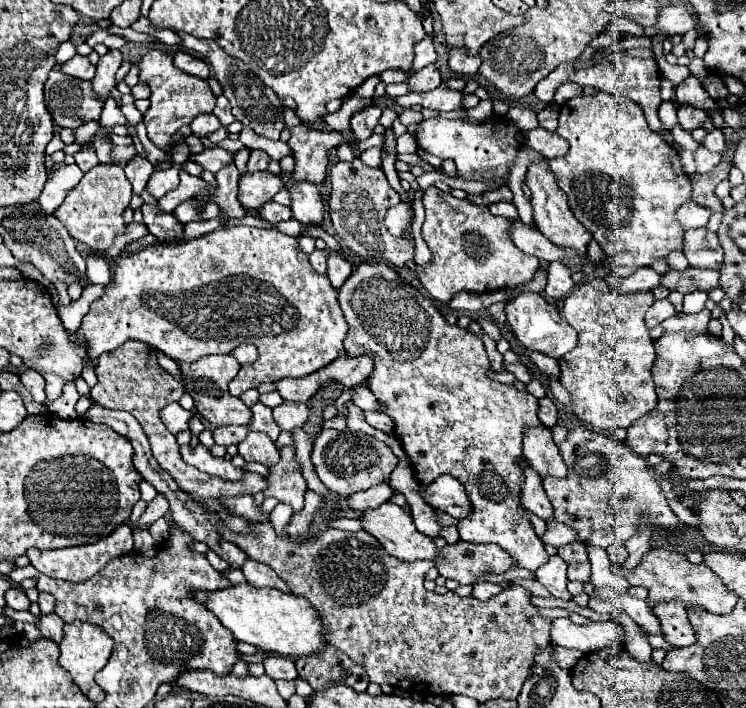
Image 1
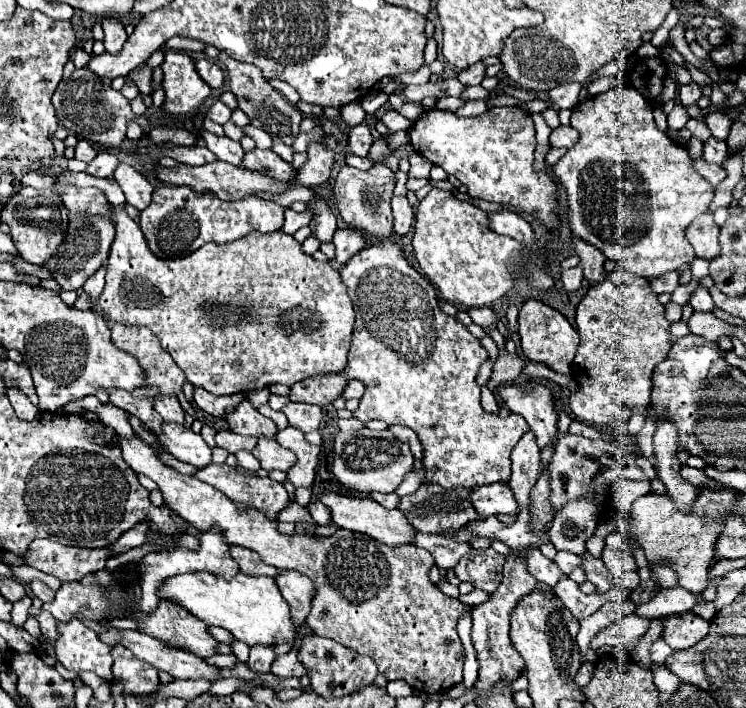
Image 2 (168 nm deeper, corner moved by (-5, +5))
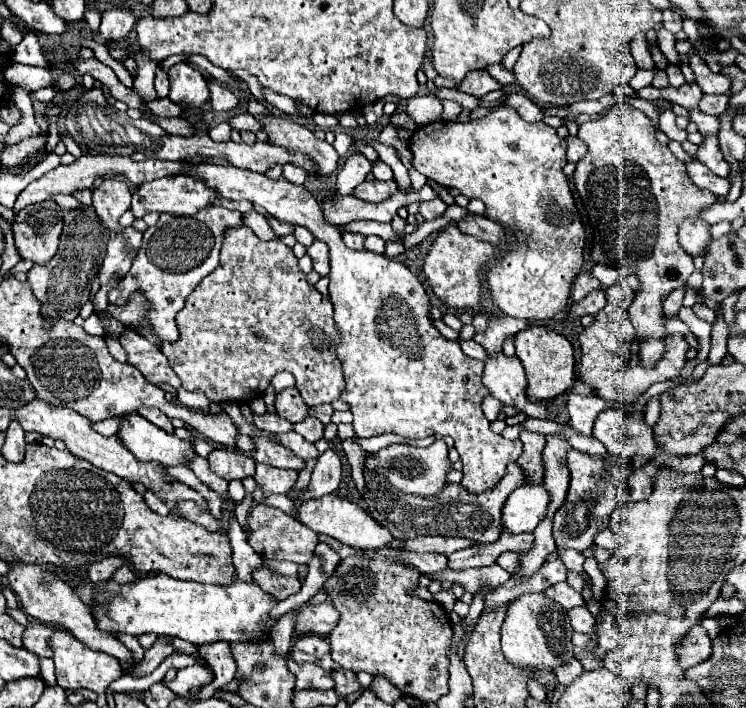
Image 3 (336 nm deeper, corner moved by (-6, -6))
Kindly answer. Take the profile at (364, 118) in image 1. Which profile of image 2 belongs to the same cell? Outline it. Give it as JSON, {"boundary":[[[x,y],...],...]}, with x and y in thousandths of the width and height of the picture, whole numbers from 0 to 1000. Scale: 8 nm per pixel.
{"boundary":[[[489,174],[471,179],[465,191],[465,205],[462,205],[462,219],[479,219],[479,222],[492,222],[495,210],[500,205],[500,194],[495,188],[495,179]]]}

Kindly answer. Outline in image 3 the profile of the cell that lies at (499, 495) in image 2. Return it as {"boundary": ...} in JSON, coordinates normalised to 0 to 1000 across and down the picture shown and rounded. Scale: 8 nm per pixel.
{"boundary":[[[727,684],[692,689],[692,695],[684,695],[673,718],[676,746],[686,754],[713,751],[729,732],[735,709],[737,701]]]}

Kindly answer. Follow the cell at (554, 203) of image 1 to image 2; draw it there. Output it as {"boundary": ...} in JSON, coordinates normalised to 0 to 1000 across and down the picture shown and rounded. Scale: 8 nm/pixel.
{"boundary":[[[771,338],[771,355],[773,360],[779,363],[779,380],[782,380],[782,391],[792,400],[792,403],[800,403],[806,397],[811,397],[814,386],[808,380],[808,371],[811,371],[811,363],[808,357],[803,357],[798,349],[792,346],[784,346],[784,340],[776,340]]]}

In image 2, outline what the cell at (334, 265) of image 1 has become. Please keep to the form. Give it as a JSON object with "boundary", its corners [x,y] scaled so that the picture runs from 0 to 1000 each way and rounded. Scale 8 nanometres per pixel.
{"boundary":[[[462,321],[462,323],[452,323],[449,335],[446,335],[449,352],[452,352],[452,366],[449,366],[449,377],[465,371],[476,357],[481,357],[489,349],[489,332],[479,323]]]}

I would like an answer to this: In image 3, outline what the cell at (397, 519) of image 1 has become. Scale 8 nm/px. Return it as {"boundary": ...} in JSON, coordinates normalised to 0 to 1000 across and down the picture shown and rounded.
{"boundary":[[[440,698],[432,703],[416,706],[416,709],[402,709],[402,703],[397,701],[394,709],[399,718],[399,734],[405,740],[410,740],[416,749],[421,749],[426,754],[445,757],[458,768],[475,771],[480,777],[509,777],[509,774],[520,771],[520,763],[528,763],[512,740],[504,740],[504,734],[499,734],[499,729],[493,729],[491,720],[485,720],[480,712],[461,706],[450,698]]]}

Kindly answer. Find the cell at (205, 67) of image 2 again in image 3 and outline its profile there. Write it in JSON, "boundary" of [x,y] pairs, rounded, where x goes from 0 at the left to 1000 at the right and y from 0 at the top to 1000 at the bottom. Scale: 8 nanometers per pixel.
{"boundary":[[[282,113],[279,116],[279,127],[282,127],[282,147],[284,147],[284,153],[290,158],[306,158],[319,147],[316,133],[306,121],[300,121],[295,116]]]}

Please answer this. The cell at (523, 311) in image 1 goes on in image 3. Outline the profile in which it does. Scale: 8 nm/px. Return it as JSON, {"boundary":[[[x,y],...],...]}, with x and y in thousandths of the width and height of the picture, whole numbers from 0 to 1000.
{"boundary":[[[708,460],[705,466],[692,472],[689,480],[692,489],[692,503],[702,514],[705,534],[708,534],[708,559],[713,565],[735,565],[745,562],[748,556],[764,551],[769,545],[769,492],[759,480],[759,475],[732,463],[732,460]]]}

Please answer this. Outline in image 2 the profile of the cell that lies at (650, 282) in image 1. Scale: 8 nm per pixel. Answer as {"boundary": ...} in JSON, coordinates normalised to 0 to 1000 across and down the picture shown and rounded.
{"boundary":[[[894,386],[894,391],[883,391],[883,394],[873,397],[873,405],[881,417],[902,414],[908,403],[910,403],[910,386]]]}

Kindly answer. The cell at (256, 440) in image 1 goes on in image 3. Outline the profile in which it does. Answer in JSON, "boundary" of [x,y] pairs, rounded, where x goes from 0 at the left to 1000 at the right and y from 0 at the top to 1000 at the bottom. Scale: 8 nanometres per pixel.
{"boundary":[[[343,655],[340,678],[359,698],[383,698],[394,686],[397,675],[399,675],[399,667],[375,664],[375,661],[367,661],[359,655]]]}

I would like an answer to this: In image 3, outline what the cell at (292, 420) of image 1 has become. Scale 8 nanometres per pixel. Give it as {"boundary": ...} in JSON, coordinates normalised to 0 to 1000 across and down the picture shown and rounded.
{"boundary":[[[416,588],[416,590],[405,593],[405,596],[397,596],[391,602],[391,607],[405,613],[413,624],[426,624],[434,616],[434,599],[426,590],[421,590],[421,588]]]}

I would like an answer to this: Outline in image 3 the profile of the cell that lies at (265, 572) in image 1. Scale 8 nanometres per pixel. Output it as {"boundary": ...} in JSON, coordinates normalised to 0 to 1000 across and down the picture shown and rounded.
{"boundary":[[[405,853],[397,862],[397,893],[394,898],[424,895],[437,898],[453,879],[453,862],[440,853]]]}

